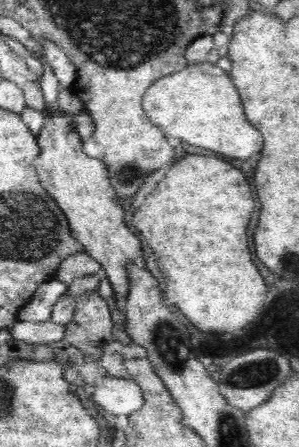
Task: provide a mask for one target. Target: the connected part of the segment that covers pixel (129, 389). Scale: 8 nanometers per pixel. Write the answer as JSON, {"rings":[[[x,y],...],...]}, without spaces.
{"rings":[[[105,377],[96,384],[92,393],[93,400],[113,415],[124,414],[129,416],[132,412],[143,406],[144,398],[140,386],[131,378]]]}

